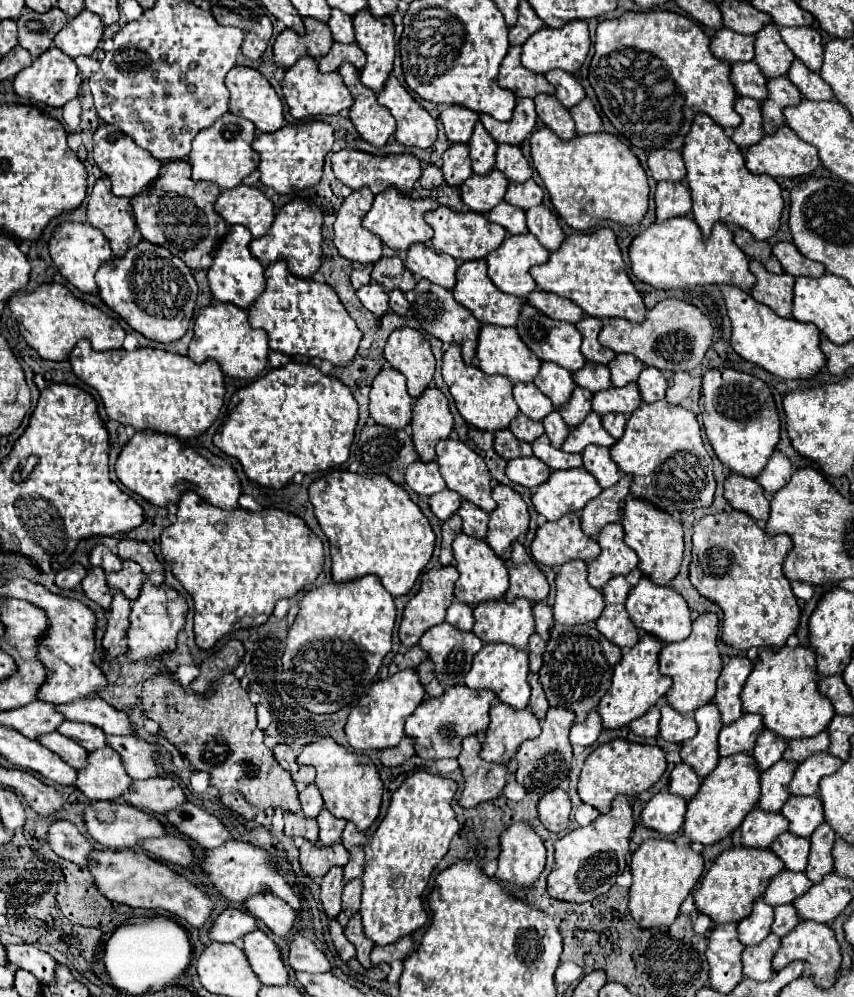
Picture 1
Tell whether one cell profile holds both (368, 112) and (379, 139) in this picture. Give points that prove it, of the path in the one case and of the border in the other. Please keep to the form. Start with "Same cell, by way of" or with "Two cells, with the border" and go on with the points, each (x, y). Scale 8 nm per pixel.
Same cell, by way of (369, 132)

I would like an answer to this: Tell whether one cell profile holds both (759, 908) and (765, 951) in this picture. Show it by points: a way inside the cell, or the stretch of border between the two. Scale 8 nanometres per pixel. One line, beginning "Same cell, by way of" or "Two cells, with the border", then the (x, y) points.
Two cells, with the border (744, 948), (759, 945), (759, 943), (761, 943), (761, 941), (763, 941), (763, 939), (767, 935), (769, 935), (769, 933), (772, 932)

